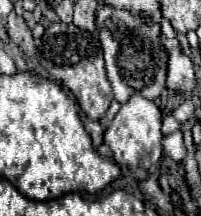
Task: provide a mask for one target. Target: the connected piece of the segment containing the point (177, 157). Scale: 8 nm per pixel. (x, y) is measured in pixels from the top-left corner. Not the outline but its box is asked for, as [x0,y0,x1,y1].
[163,130,185,162]

